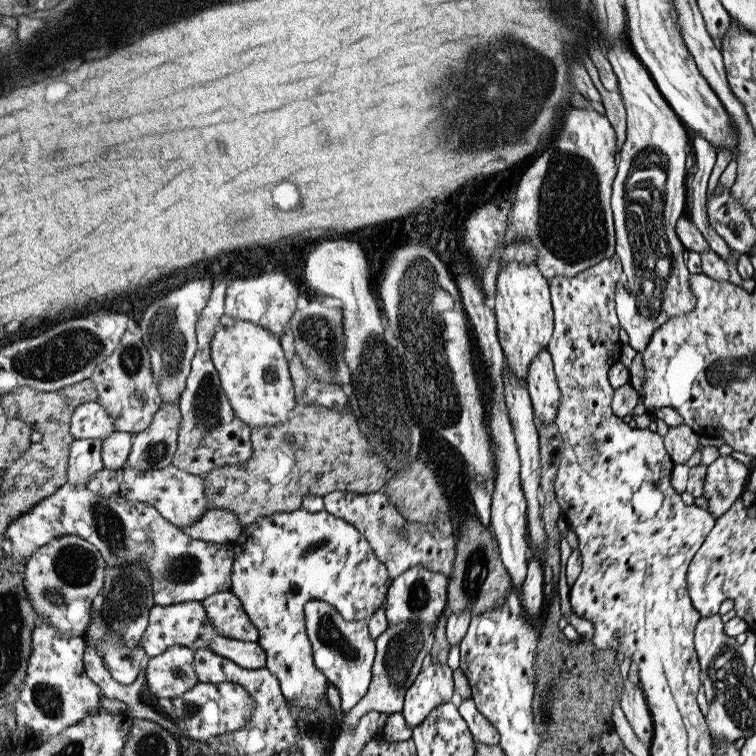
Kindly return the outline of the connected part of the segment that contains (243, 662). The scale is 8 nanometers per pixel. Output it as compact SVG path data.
M215 636L207 648L247 670L265 668L267 664L267 654L259 642L241 642L235 638Z

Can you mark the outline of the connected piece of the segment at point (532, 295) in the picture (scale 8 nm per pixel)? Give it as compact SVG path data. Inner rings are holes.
M537 260L531 264L509 262L497 274L497 292L495 292L495 320L497 320L497 342L507 360L511 372L517 378L525 378L531 362L539 356L541 350L547 350L547 344L555 332L555 310L551 302L551 288L547 276L539 272Z

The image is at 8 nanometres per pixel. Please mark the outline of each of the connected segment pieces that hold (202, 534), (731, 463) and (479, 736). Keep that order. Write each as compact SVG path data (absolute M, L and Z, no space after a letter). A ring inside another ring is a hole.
M207 510L195 524L177 528L193 540L215 542L215 544L231 544L241 534L241 522L233 512L227 510Z
M719 456L707 466L703 496L707 498L707 510L717 520L741 498L747 488L753 468L733 460L731 456Z
M473 698L463 700L461 706L457 708L457 712L465 720L469 732L473 734L475 744L499 744L499 732L497 732L497 728L483 714L477 712Z

